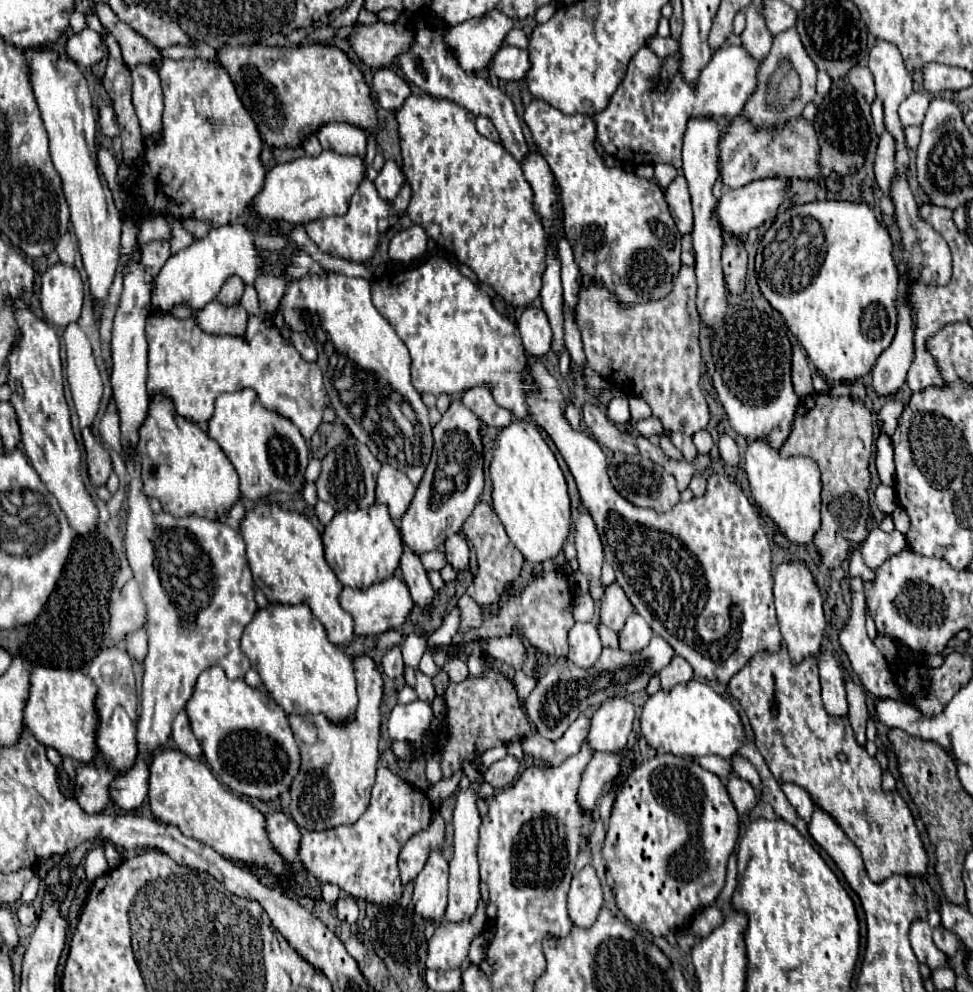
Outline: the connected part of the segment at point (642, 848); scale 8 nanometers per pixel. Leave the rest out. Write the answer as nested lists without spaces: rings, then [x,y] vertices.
[[[657,754],[655,758],[643,762],[623,784],[621,792],[615,798],[613,804],[613,812],[611,812],[611,820],[609,820],[609,830],[607,830],[607,838],[603,844],[603,856],[607,860],[607,872],[613,878],[615,886],[613,886],[613,894],[617,900],[619,910],[641,930],[651,932],[653,936],[667,936],[671,930],[681,930],[687,926],[687,922],[693,918],[693,914],[699,908],[705,908],[709,904],[715,902],[715,898],[719,896],[723,884],[725,884],[725,870],[727,870],[727,860],[735,848],[735,842],[739,838],[739,816],[737,810],[729,798],[729,792],[725,788],[725,784],[721,782],[721,778],[705,768],[701,768],[697,762],[693,762],[691,758],[679,758],[673,754]]]

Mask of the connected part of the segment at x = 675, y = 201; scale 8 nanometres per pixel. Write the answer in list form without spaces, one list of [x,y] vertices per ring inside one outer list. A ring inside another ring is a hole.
[[[679,174],[667,188],[665,188],[665,198],[671,210],[673,220],[677,222],[677,228],[681,234],[691,232],[693,228],[693,210],[691,210],[691,198],[689,198],[689,188],[687,180],[683,174]]]

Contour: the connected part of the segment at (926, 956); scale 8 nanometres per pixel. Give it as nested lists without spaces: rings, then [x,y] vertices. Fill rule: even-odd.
[[[915,920],[911,924],[909,940],[911,940],[911,948],[917,956],[917,960],[927,964],[931,970],[947,964],[947,956],[943,956],[943,952],[939,952],[933,944],[931,926],[927,924],[927,920]]]

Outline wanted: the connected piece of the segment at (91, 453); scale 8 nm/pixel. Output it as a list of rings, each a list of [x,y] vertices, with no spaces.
[[[83,428],[83,446],[85,446],[85,458],[87,458],[87,474],[93,486],[101,486],[107,482],[107,476],[111,472],[111,458],[103,444],[95,440],[91,434],[91,428]]]

